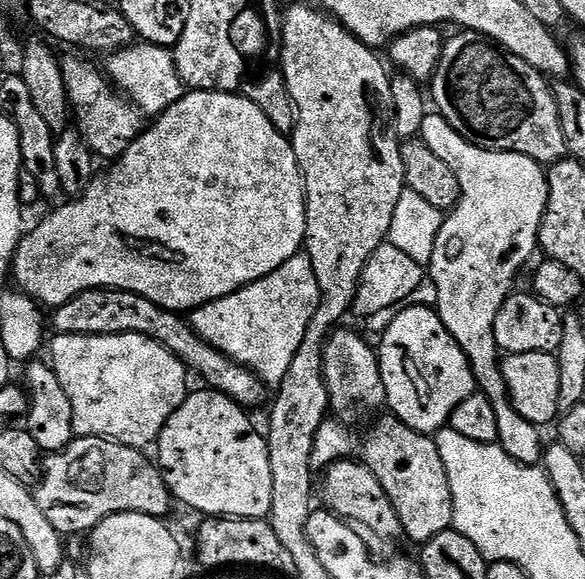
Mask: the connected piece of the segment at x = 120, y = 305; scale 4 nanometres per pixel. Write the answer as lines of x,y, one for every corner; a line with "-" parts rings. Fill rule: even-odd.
95,288
94,290
86,290
78,298
80,304
80,328
79,335
82,336
109,336
110,334
143,334
149,336
154,342
158,342
162,346
166,346
166,350
170,350
170,354
174,354
184,363
185,368
193,377
201,376
205,380
209,389
217,392
226,393
234,402
238,402
241,408
245,410
253,410
264,400
264,392
266,385
255,376
248,368
242,367
238,362
234,362
226,354
222,354
214,346
210,346
210,342
206,342
201,336
192,329
191,323
181,313
171,312
169,308
158,306
154,302
150,302
150,298
142,298
142,294
134,294
126,290
118,290
117,288

